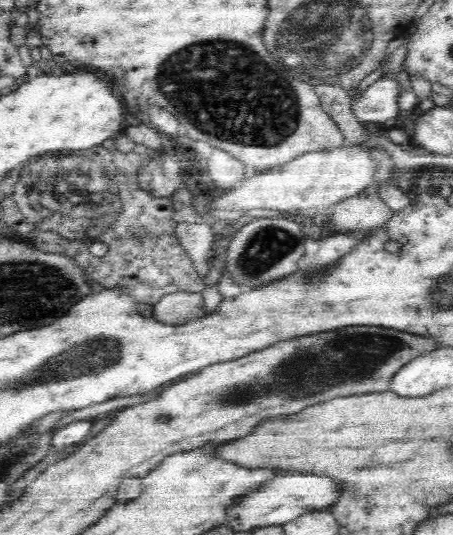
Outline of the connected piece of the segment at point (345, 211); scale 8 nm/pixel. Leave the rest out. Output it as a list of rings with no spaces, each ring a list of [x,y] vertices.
[[[363,189],[357,194],[338,202],[334,213],[329,218],[339,232],[351,232],[351,230],[359,230],[359,228],[370,228],[374,231],[375,228],[381,228],[383,222],[387,222],[391,214],[394,214],[394,212],[391,211],[389,204],[379,192],[365,192],[365,189]]]

